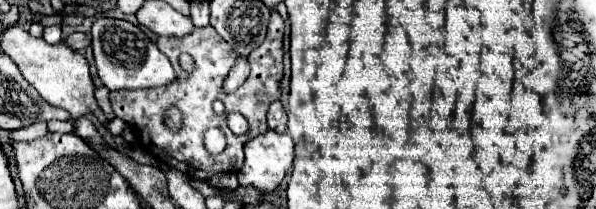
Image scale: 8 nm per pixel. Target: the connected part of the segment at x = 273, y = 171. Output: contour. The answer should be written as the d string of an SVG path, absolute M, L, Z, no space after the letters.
M269 130L261 136L251 138L245 144L245 164L239 170L237 178L239 178L241 186L253 184L261 192L273 192L281 184L285 174L289 172L291 164L293 164L293 140L291 140L291 136L287 132L279 134L275 130Z

